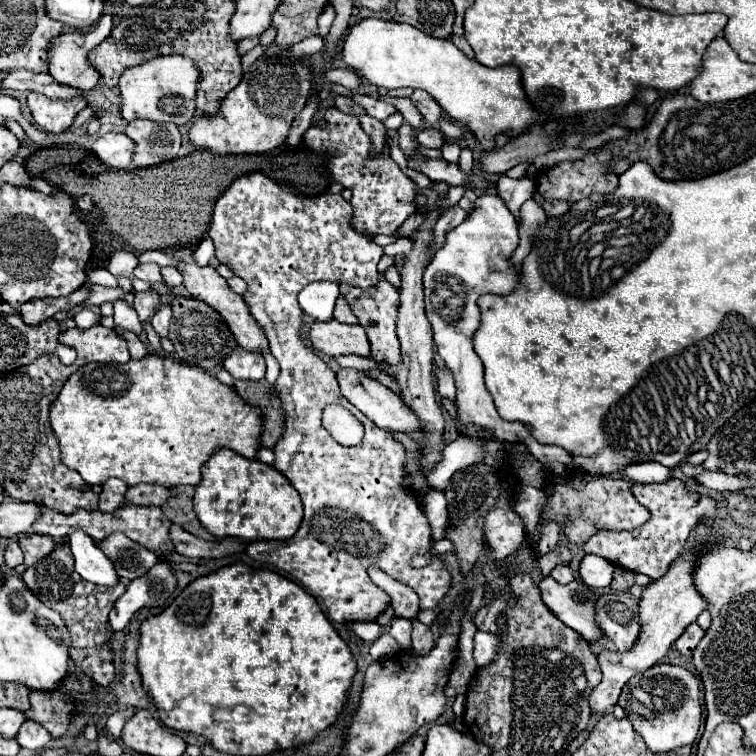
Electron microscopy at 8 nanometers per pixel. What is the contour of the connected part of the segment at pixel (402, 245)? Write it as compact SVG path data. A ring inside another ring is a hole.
M396 239L392 245L387 245L383 248L383 253L391 257L398 254L406 256L410 249L412 249L412 243L408 239Z

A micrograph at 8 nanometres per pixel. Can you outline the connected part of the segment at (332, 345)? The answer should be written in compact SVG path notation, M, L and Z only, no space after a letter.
M336 319L328 323L316 321L310 329L310 341L324 355L370 357L370 343L360 325L342 325Z

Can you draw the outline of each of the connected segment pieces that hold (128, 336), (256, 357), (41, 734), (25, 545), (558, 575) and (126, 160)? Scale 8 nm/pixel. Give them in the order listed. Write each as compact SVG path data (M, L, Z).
M116 329L116 331L120 331L120 335L128 341L128 349L130 349L132 359L140 359L140 357L146 357L146 355L150 353L148 347L140 341L138 335L134 335L134 333L130 333L130 331L122 331L122 329Z
M236 347L226 359L224 359L224 369L234 377L234 379L250 379L258 381L264 379L266 365L262 353L246 351L242 347Z
M24 721L20 731L18 731L16 741L18 741L20 747L26 747L30 751L38 751L50 741L50 735L36 721Z
M22 535L18 539L18 543L20 543L20 549L24 553L26 567L32 567L34 563L38 563L46 555L50 555L54 549L54 541L48 535Z
M558 565L558 567L554 567L554 571L552 571L550 575L552 575L556 581L560 581L562 585L568 585L568 583L574 579L572 569L566 567L566 565Z
M106 133L96 139L90 151L110 167L116 169L132 169L132 149L134 141L128 139L124 133Z

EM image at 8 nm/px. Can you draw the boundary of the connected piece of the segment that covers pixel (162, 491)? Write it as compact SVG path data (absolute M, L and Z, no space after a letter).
M134 485L128 489L126 499L122 503L124 505L140 505L140 507L150 507L156 505L160 507L168 497L170 497L172 489L166 489L162 485Z

